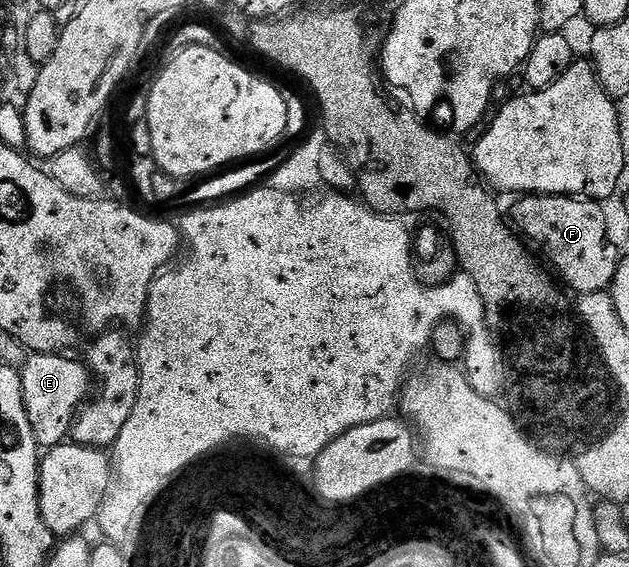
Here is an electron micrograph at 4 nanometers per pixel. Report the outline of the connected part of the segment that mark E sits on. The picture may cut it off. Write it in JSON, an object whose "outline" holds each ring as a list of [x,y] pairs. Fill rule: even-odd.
{"outline":[[[31,353],[28,361],[21,365],[25,411],[29,415],[29,427],[33,427],[33,439],[37,439],[40,450],[46,451],[64,444],[71,436],[71,424],[93,393],[93,374],[82,360],[74,361],[71,355],[61,353]]]}

